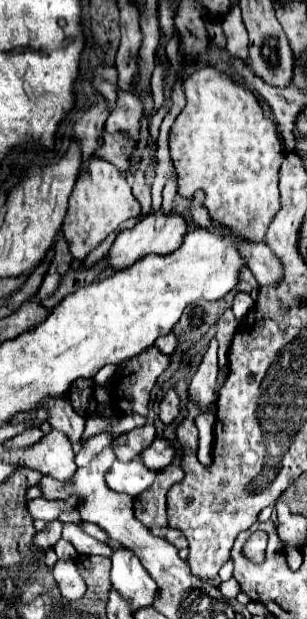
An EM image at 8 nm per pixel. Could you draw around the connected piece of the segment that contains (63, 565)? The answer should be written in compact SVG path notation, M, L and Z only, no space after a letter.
M67 560L67 562L57 562L55 568L53 568L53 578L61 590L61 596L63 600L67 602L77 602L83 598L87 586L81 578L81 574L77 572L77 566L73 560Z

